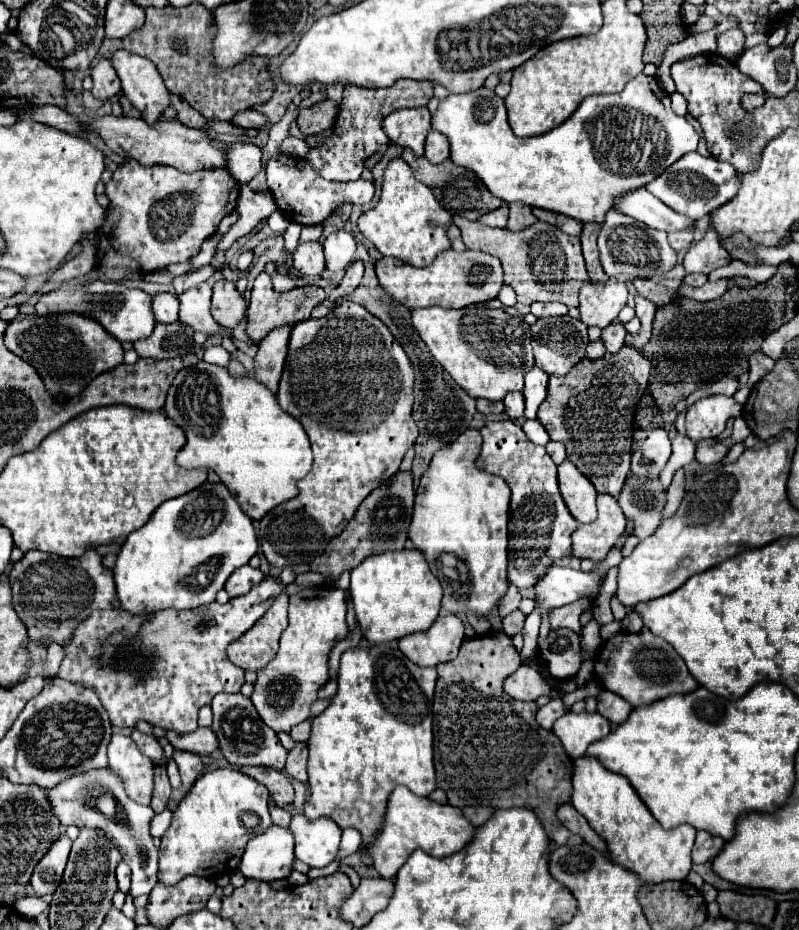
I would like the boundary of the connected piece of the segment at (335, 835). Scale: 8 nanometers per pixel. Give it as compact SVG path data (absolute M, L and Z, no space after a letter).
M296 814L290 822L290 828L296 838L298 860L306 862L312 868L324 868L336 860L342 830L332 824L332 820L318 818L310 822L302 814Z

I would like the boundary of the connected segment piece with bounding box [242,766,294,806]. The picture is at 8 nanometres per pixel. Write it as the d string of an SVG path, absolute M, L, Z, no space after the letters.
M242 766L242 772L252 776L254 780L258 780L260 784L264 784L270 790L270 794L278 806L292 804L294 788L286 774L282 774L274 768L264 768L264 766Z

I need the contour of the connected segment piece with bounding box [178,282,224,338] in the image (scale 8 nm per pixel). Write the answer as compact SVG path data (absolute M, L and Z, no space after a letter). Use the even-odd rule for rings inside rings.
M202 282L184 294L180 298L180 322L194 328L194 332L202 332L208 338L222 336L222 326L216 324L216 320L210 314L210 298L212 298L212 286L208 282Z

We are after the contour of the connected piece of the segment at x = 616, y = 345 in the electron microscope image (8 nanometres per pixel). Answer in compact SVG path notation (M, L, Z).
M610 324L608 328L602 330L602 340L604 340L604 346L608 352L618 352L622 346L624 346L624 338L626 338L626 328L624 324Z

